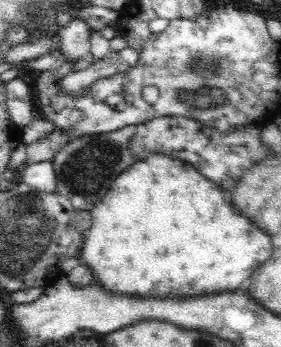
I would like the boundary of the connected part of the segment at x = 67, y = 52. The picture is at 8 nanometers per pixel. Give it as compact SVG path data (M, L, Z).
M75 16L67 17L57 35L62 39L59 51L64 53L66 61L72 63L70 72L85 70L96 61L89 42L90 26L84 20Z

